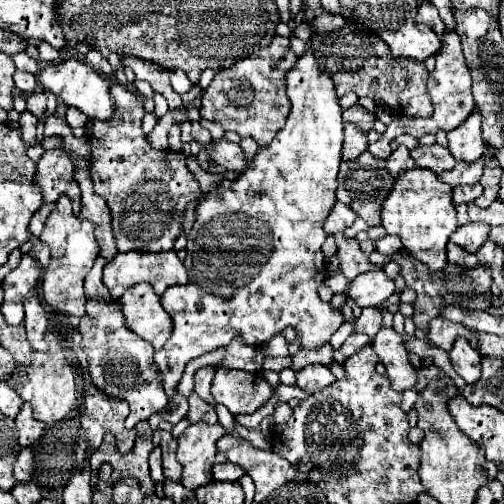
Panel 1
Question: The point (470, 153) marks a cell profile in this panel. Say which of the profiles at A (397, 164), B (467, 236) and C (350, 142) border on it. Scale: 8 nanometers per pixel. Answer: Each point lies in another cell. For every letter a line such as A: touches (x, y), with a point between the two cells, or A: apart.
A: apart
B: apart
C: apart

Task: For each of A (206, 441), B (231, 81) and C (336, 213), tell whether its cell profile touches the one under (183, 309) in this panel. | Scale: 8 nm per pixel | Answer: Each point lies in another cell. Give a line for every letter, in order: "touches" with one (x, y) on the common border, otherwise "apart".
A: apart
B: touches (289, 103)
C: touches (326, 219)

